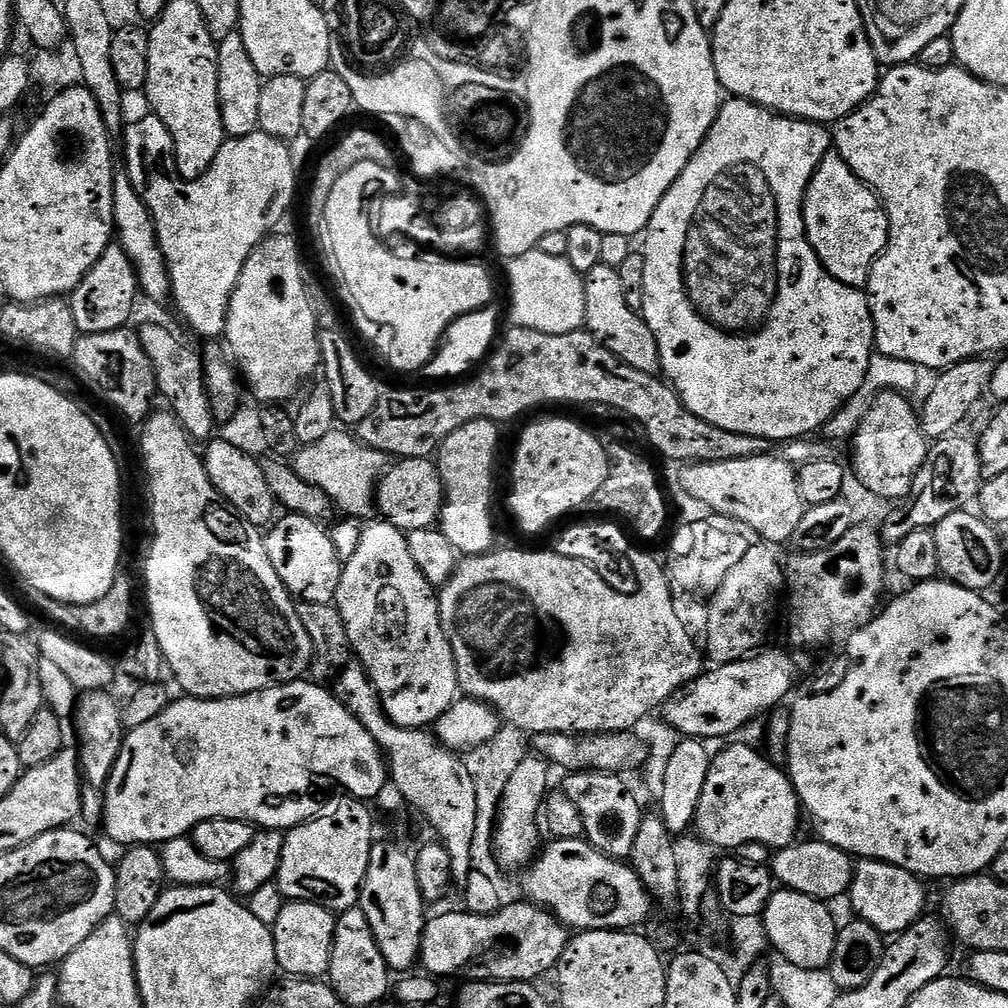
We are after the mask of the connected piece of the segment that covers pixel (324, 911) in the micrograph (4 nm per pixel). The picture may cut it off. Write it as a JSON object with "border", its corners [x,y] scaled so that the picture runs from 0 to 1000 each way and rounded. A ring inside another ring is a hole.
{"border":[[[291,893],[281,899],[283,901],[274,909],[274,917],[269,918],[275,961],[286,970],[313,972],[324,969],[333,909],[324,901],[299,893]]]}

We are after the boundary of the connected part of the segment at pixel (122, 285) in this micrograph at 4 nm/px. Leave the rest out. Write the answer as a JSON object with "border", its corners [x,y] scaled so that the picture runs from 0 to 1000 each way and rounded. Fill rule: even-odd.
{"border":[[[109,244],[101,252],[101,256],[97,256],[97,260],[93,260],[93,264],[87,269],[85,276],[81,276],[81,280],[77,280],[75,287],[69,291],[69,301],[73,308],[73,319],[80,331],[84,329],[101,331],[102,329],[122,325],[128,320],[127,316],[130,315],[131,309],[135,306],[135,294],[137,295],[135,265],[131,263],[129,255],[118,244]]]}

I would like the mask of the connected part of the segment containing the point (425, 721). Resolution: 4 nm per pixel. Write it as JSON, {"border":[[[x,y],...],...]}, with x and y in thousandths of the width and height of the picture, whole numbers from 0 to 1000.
{"border":[[[380,514],[374,515],[362,523],[359,530],[359,538],[355,538],[355,547],[351,549],[351,554],[340,557],[331,598],[345,626],[345,638],[348,646],[350,648],[354,647],[357,650],[354,651],[356,658],[360,659],[361,666],[365,668],[369,680],[375,685],[382,708],[392,718],[400,722],[416,722],[421,724],[426,720],[432,719],[433,715],[438,712],[438,708],[442,708],[442,704],[446,704],[446,700],[452,697],[454,688],[457,686],[456,674],[452,664],[450,645],[442,633],[439,621],[437,619],[437,596],[434,588],[431,586],[430,580],[425,579],[423,573],[419,573],[419,565],[415,565],[415,562],[411,562],[411,554],[407,554],[407,542],[405,541],[404,531],[398,525],[391,523],[391,521],[385,519]]]}

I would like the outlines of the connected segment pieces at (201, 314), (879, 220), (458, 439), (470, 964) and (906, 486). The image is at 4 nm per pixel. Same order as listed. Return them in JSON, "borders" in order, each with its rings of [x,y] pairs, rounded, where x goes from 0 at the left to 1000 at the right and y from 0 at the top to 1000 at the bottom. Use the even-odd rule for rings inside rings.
{"borders":[[[[146,114],[132,123],[130,120],[121,131],[127,176],[129,181],[133,181],[133,188],[137,188],[151,213],[157,240],[169,268],[169,294],[172,299],[175,297],[175,306],[179,309],[180,315],[196,332],[206,333],[202,335],[221,334],[228,296],[236,284],[236,276],[240,272],[240,264],[244,264],[244,256],[248,256],[248,252],[262,239],[262,235],[273,227],[270,225],[285,212],[286,205],[294,194],[296,167],[290,162],[289,146],[283,140],[257,129],[246,135],[231,135],[223,138],[204,173],[194,179],[180,179],[170,170],[159,171],[160,132],[157,130],[154,114]]],[[[822,149],[806,174],[798,194],[798,230],[817,266],[829,278],[856,287],[867,259],[882,238],[882,214],[873,195],[854,181],[828,149]]],[[[471,417],[458,423],[458,427],[450,427],[435,446],[435,463],[440,479],[440,505],[437,508],[435,523],[450,538],[453,549],[460,552],[489,547],[493,539],[487,508],[488,459],[496,440],[496,429],[492,425],[495,424],[491,417]]],[[[515,895],[516,897],[501,896],[496,904],[490,906],[489,909],[471,909],[469,905],[457,903],[457,905],[440,905],[438,909],[433,909],[424,914],[421,918],[421,926],[419,927],[419,938],[417,939],[416,959],[420,961],[424,967],[430,970],[438,970],[437,968],[461,968],[459,971],[464,974],[499,974],[502,972],[519,972],[521,974],[535,973],[535,968],[540,968],[549,963],[552,957],[556,955],[558,946],[562,942],[565,932],[564,922],[560,920],[560,916],[555,911],[549,909],[547,905],[540,901],[535,901],[533,897],[527,895]]],[[[876,389],[861,404],[843,437],[850,474],[877,496],[900,497],[906,491],[909,471],[921,460],[923,437],[913,423],[910,406],[905,406],[901,397],[904,396],[892,389]]]]}

